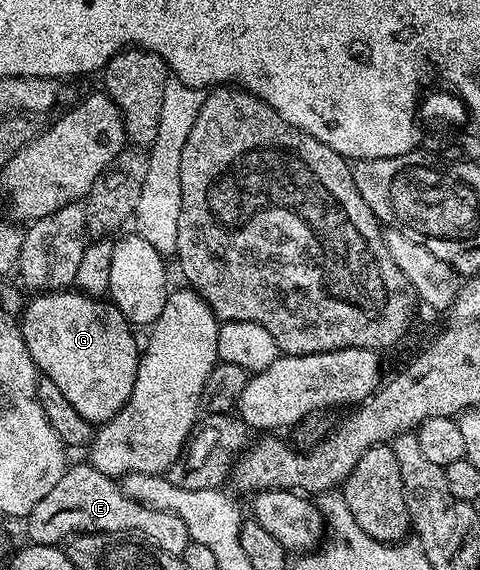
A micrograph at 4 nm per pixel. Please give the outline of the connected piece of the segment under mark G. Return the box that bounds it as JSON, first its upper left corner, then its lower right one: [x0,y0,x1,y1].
[20,288,140,424]

